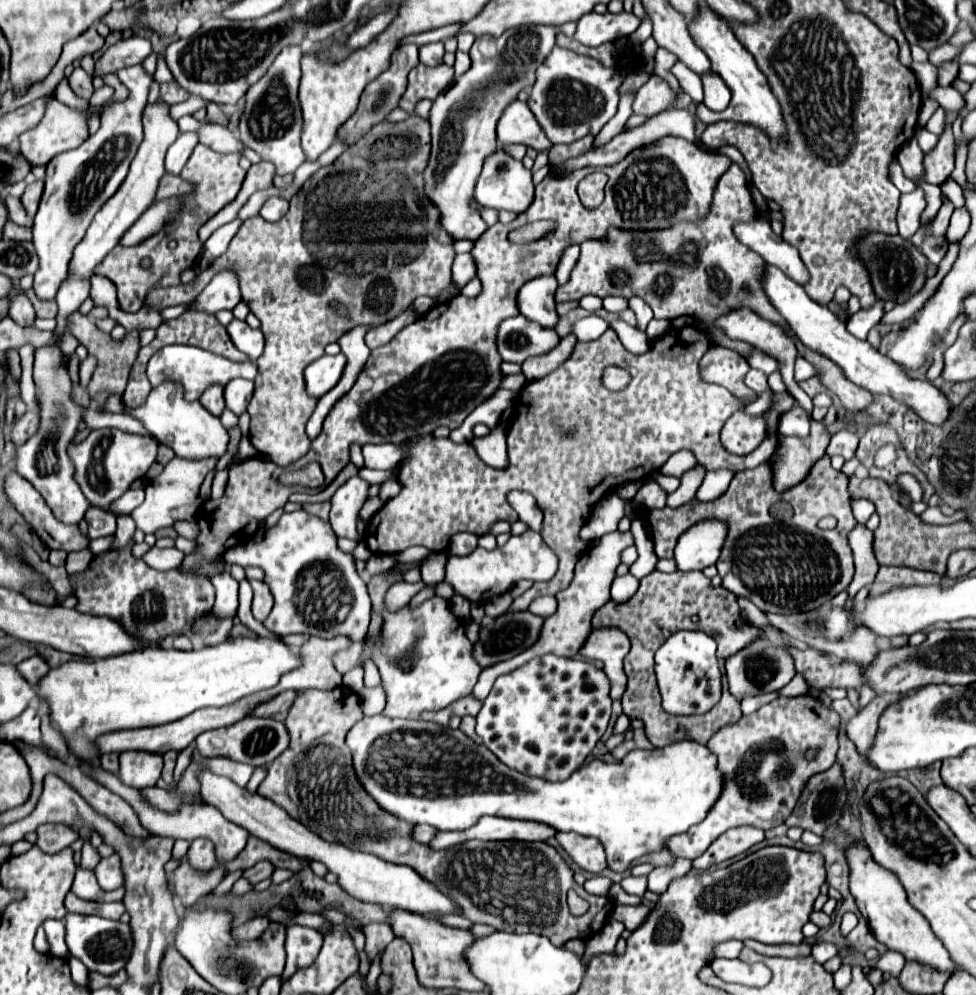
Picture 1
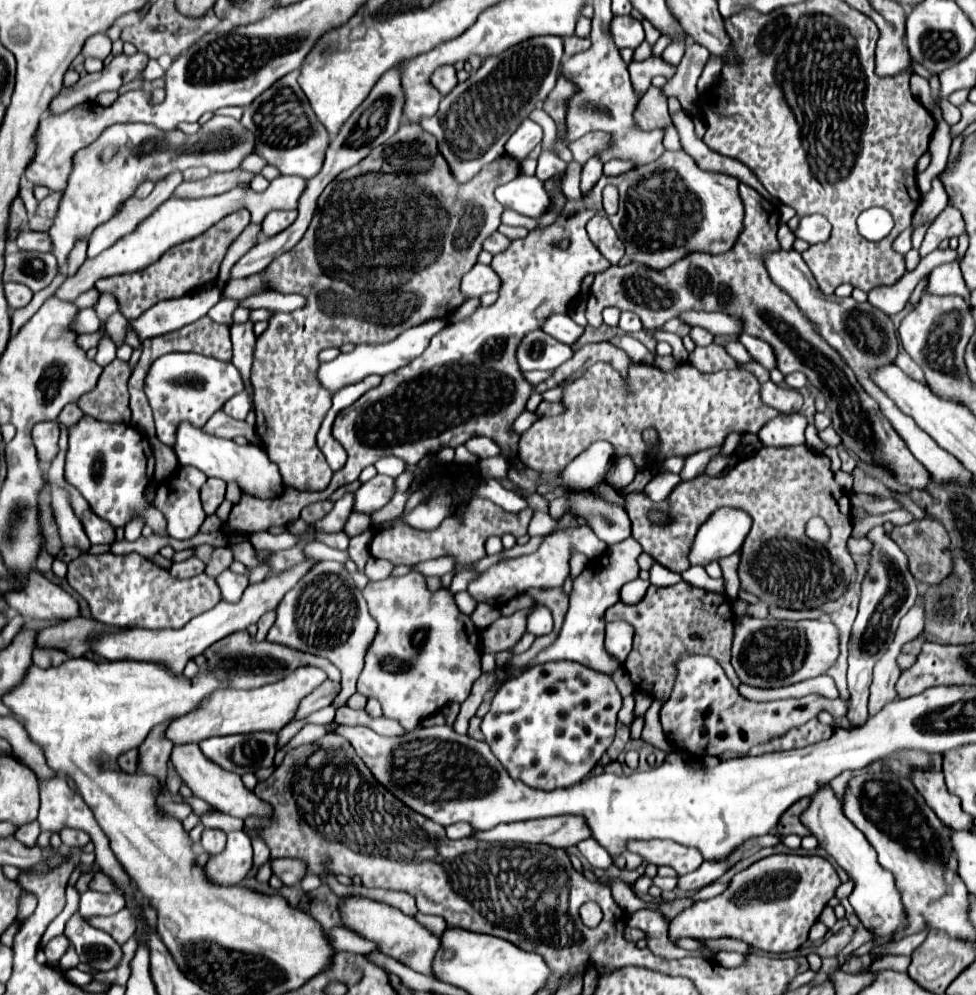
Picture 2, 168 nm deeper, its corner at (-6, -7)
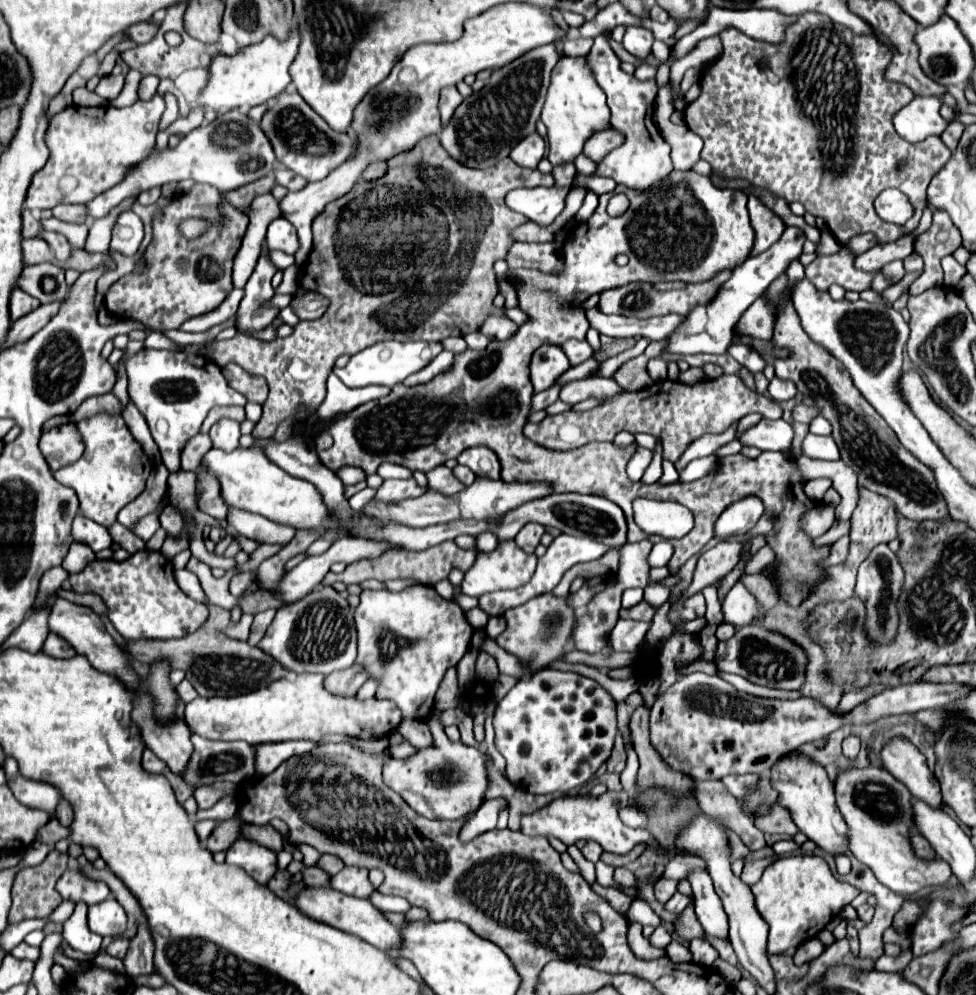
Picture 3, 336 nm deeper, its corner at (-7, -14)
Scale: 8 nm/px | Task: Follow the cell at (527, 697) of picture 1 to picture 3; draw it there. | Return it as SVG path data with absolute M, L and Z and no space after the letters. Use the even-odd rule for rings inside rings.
M546 668L516 686L498 702L494 714L496 748L506 758L506 774L516 788L532 794L568 792L586 784L614 746L616 704L594 680Z

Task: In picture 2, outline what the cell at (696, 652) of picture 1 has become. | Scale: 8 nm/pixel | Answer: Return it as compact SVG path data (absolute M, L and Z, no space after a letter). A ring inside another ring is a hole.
M689 651L681 653L675 667L677 677L669 701L661 707L661 725L667 741L675 743L677 747L685 747L693 757L719 757L725 749L747 753L753 745L783 735L795 725L807 723L823 709L829 711L833 717L841 717L847 713L847 705L843 699L831 701L819 695L771 703L751 703L737 693L737 689L727 679L723 667L707 655Z

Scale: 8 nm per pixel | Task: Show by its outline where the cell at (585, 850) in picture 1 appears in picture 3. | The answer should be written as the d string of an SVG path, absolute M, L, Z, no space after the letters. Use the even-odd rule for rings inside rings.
M580 840L580 844L576 844L578 846L578 850L584 854L584 858L586 860L590 860L590 862L598 862L600 860L600 854L604 852L602 848L600 848L600 844L596 844L594 840Z

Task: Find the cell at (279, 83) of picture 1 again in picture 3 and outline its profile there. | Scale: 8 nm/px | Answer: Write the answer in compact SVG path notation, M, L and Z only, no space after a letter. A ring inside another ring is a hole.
M280 94L278 102L264 114L260 122L266 136L272 140L278 160L304 176L308 182L326 178L334 168L344 164L352 154L354 140L348 134L334 132L304 100L300 94Z

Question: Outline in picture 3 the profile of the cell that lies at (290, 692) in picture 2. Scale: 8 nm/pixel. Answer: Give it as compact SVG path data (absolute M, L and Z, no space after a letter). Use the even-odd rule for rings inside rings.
M296 674L256 692L212 700L192 700L186 704L186 724L192 732L208 740L244 740L248 744L312 740L320 744L326 734L344 734L354 738L384 738L402 724L402 712L392 700L358 700L356 696L332 696L324 688L322 674Z

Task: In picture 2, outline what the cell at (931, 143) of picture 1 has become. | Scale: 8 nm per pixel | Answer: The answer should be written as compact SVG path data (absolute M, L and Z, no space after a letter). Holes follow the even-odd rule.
M939 175L933 179L933 189L921 199L917 211L915 211L915 227L919 227L923 221L933 221L937 213L945 207L947 193L943 189L943 183L939 181Z

